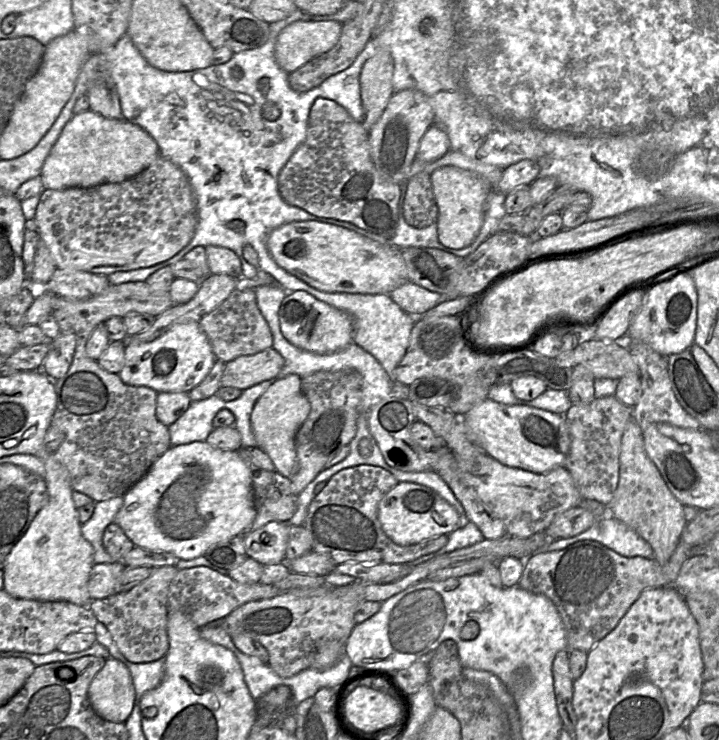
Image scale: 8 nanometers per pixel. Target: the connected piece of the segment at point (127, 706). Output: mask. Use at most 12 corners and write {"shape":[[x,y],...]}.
{"shape":[[107,659],[89,686],[102,719],[125,723],[135,704],[127,666]]}

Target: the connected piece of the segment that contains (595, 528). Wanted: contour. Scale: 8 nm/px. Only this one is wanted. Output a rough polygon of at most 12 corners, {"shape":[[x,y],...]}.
{"shape":[[607,513],[586,531],[538,552],[595,541],[625,557],[655,558],[651,545]]}

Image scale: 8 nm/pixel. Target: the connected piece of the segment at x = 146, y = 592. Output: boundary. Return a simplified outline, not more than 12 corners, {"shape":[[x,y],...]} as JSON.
{"shape":[[176,566],[90,602],[128,661],[169,648],[167,597]]}

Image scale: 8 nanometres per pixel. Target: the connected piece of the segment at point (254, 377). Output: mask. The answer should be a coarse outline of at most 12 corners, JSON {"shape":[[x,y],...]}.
{"shape":[[273,347],[225,363],[221,387],[245,390],[276,377]]}

